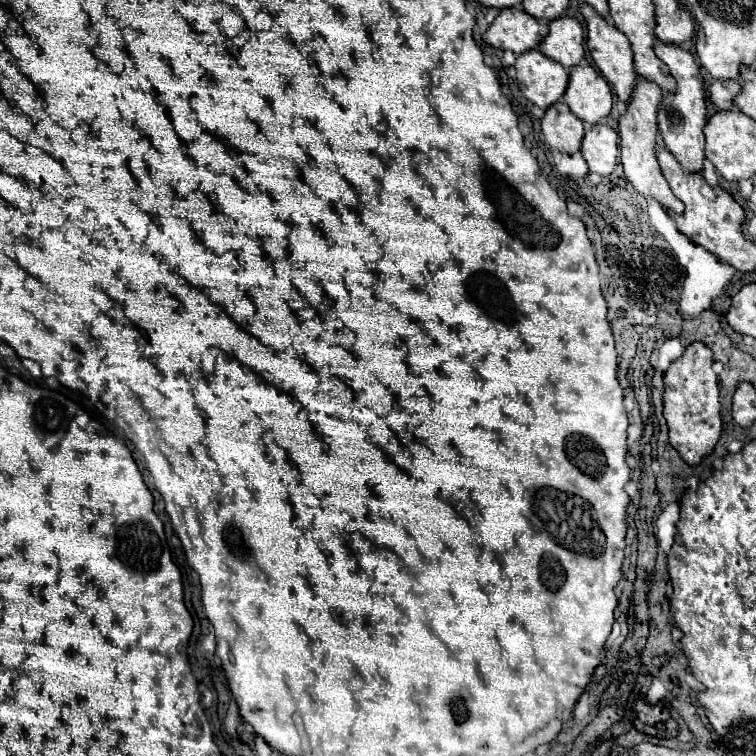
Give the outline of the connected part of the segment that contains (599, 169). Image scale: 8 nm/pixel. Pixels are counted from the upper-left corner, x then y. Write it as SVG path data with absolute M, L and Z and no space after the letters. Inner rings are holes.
M605 124L587 128L583 146L581 146L581 154L585 156L591 172L609 176L617 166L619 134Z

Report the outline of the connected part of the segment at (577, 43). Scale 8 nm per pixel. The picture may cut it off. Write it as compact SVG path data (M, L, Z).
M561 16L549 22L549 34L541 42L539 50L559 62L563 68L573 68L585 56L583 48L583 28L575 18Z

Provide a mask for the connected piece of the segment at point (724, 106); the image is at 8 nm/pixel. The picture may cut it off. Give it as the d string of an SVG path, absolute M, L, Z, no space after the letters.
M713 80L709 84L709 100L719 110L731 110L735 106L735 96L741 92L741 84L735 80Z

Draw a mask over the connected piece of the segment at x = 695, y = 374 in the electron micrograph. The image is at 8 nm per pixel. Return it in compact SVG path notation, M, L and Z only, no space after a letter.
M693 342L691 346L685 348L683 356L669 366L663 380L665 380L663 416L669 426L669 444L679 452L679 456L689 466L697 466L705 456L713 452L721 436L719 386L717 386L717 374L713 372L711 350L701 342Z

